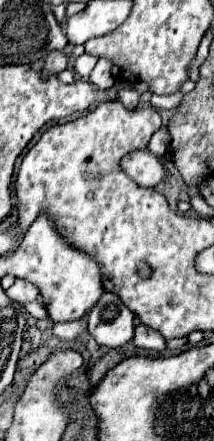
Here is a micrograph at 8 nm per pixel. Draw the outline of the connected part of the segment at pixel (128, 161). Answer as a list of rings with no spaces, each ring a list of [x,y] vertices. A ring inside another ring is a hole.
[[[149,149],[145,151],[133,151],[127,153],[121,159],[121,169],[139,185],[143,187],[155,187],[163,181],[165,177],[165,167],[163,163],[157,159],[157,155],[149,153]]]

